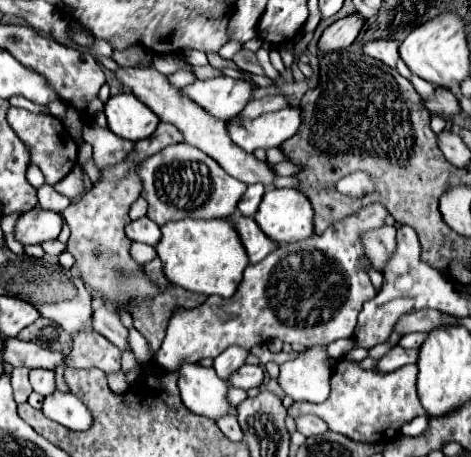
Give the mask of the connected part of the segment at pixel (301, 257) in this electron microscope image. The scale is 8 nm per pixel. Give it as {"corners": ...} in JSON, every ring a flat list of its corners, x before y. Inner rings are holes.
{"corners":[[372,203,358,211,358,215,334,223,322,235,282,245,260,263,248,265,234,297,208,297,198,309,176,309,168,321,164,343,154,353,154,361,166,371,176,371,182,361,200,361,204,357,214,359,230,345,250,349,258,343,282,339,284,343,306,349,314,345,326,347,336,339,352,337,362,305,376,295,368,279,362,235,380,229,386,215,388,211,384,207],[314,251,322,253,322,265,314,261],[308,305,310,309,306,309]]}

